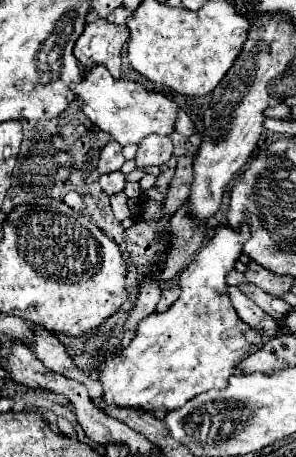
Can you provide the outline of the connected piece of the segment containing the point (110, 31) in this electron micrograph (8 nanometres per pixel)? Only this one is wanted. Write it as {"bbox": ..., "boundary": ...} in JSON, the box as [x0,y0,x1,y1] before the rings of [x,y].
{"bbox":[74,19,128,79],"boundary":[[[96,19],[84,27],[84,33],[74,45],[74,57],[84,69],[104,65],[116,79],[120,77],[120,53],[128,39],[126,25],[114,25],[106,19]]]}

